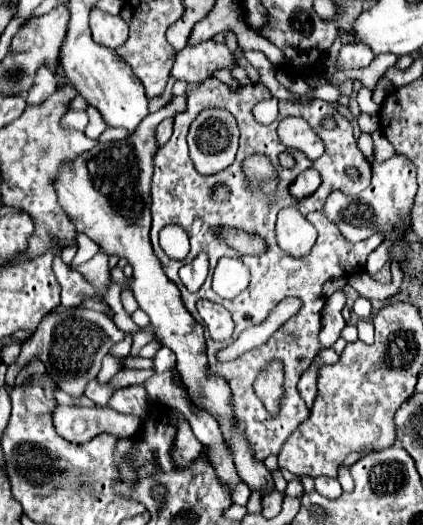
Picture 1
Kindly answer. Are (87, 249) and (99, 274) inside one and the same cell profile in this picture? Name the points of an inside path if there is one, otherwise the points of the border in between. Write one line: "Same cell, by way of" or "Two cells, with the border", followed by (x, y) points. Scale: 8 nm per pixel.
Two cells, with the border (74, 266), (80, 266), (80, 264), (90, 261), (93, 257), (95, 257), (95, 255), (100, 250)

